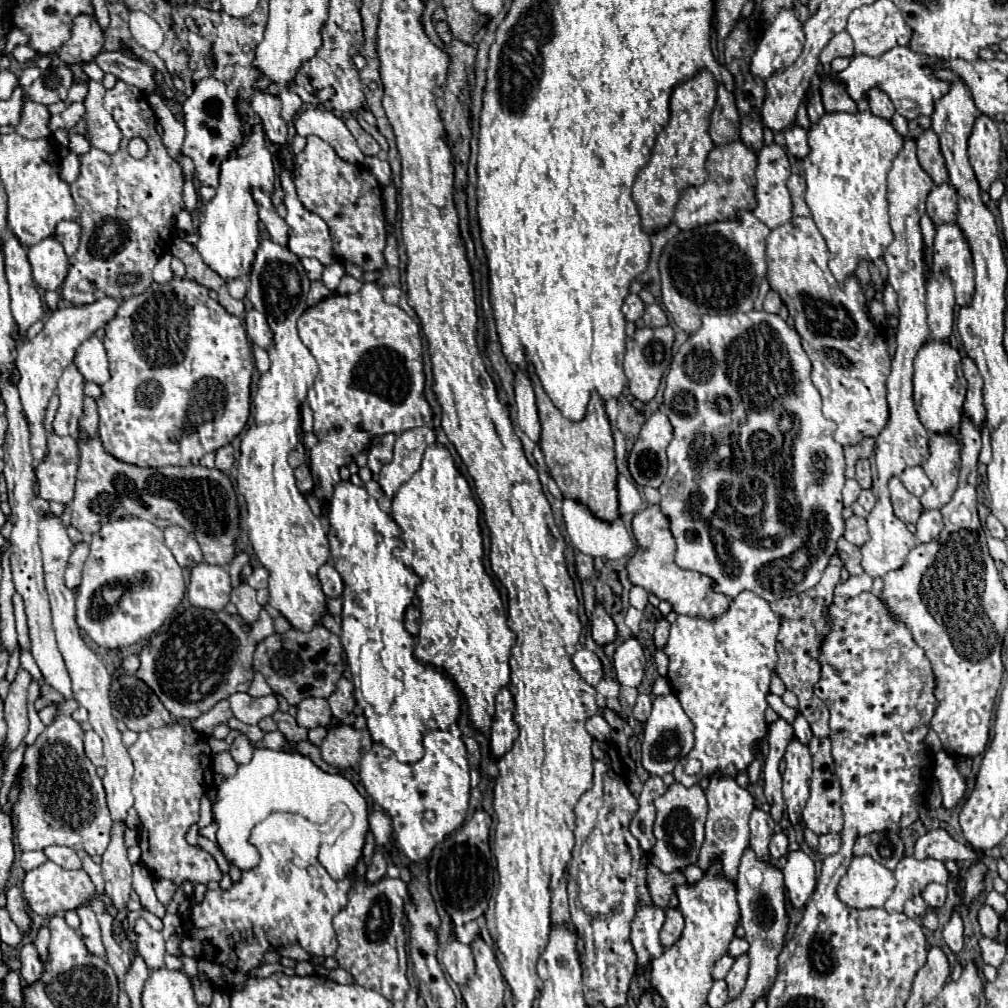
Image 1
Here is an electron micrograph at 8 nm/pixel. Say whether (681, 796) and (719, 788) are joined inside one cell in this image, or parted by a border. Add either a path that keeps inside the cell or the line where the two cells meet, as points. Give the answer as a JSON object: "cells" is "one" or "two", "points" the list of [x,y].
{"cells":"two","points":[[697,864],[698,855],[700,854],[700,849],[702,848],[702,843],[704,843],[705,839],[705,822],[709,811],[705,791]]}

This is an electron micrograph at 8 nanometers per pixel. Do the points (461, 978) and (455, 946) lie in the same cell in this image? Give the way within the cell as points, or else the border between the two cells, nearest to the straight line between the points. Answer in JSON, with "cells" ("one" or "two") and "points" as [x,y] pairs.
{"cells":"one","points":[[461,957]]}

